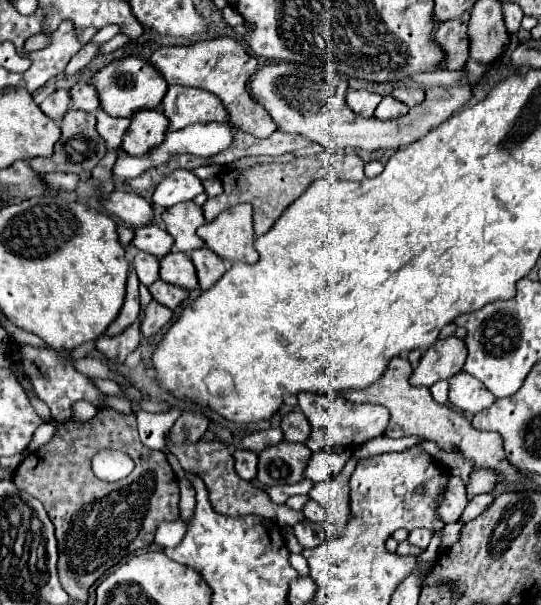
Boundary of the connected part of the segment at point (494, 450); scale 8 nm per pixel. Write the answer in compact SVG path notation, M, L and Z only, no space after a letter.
M396 356L394 360L390 360L390 364L386 366L386 374L380 376L380 380L376 380L374 384L370 384L368 388L362 390L346 390L342 392L342 396L350 402L360 402L360 404L382 404L390 410L390 422L388 422L388 430L386 436L388 438L402 438L402 436L424 436L432 442L436 442L442 450L456 450L460 454L464 454L466 458L472 458L476 468L494 468L496 474L510 482L510 484L520 484L524 480L524 472L520 472L518 468L514 468L506 456L504 456L504 448L502 448L502 438L496 432L482 432L476 430L464 414L436 404L430 396L428 388L414 388L408 384L408 378L412 374L412 366L406 358Z

